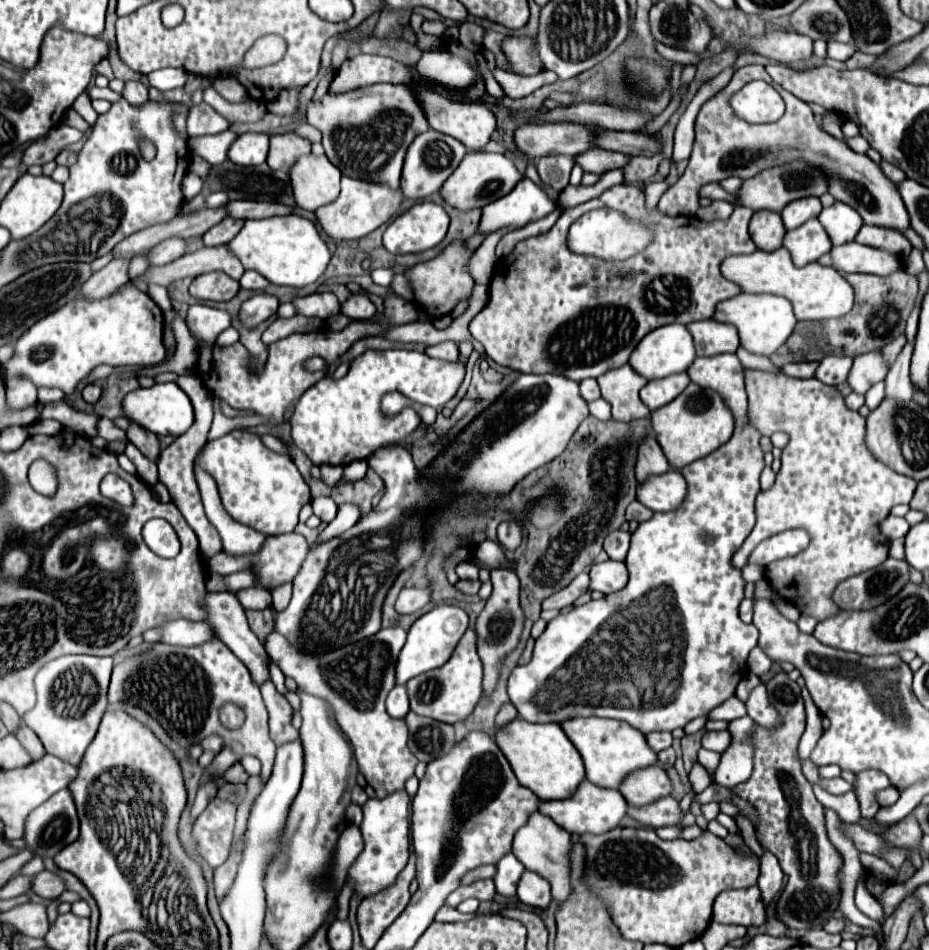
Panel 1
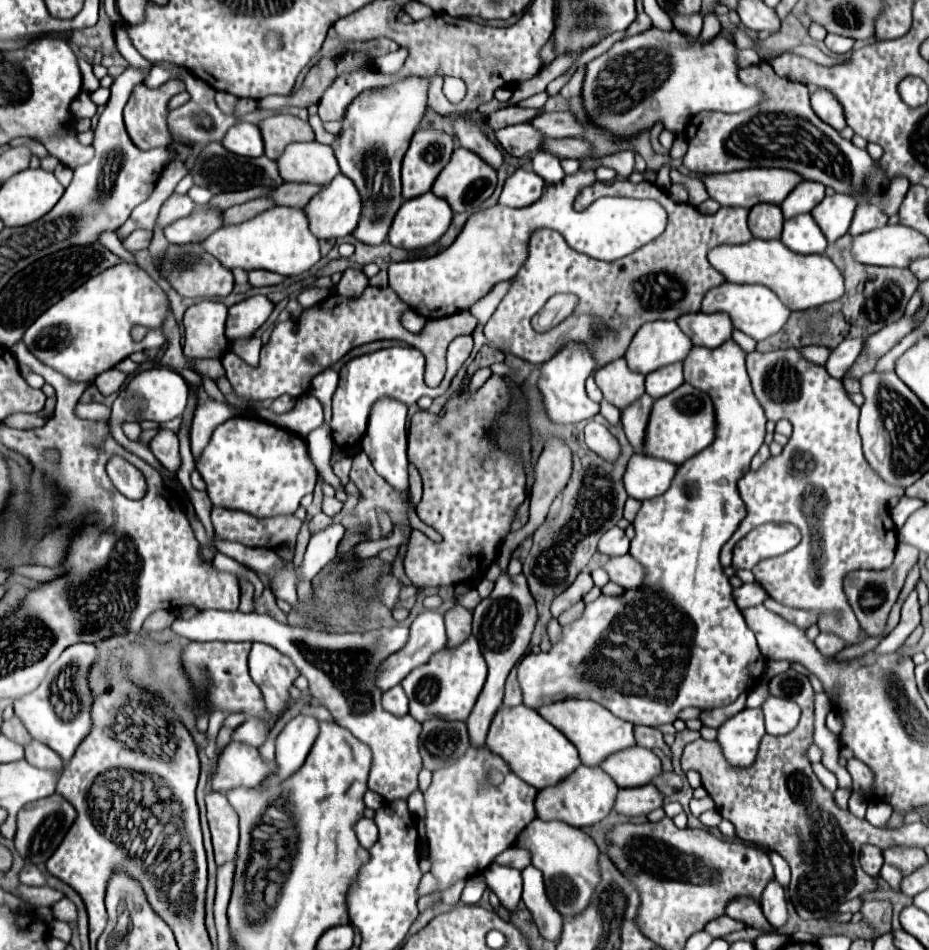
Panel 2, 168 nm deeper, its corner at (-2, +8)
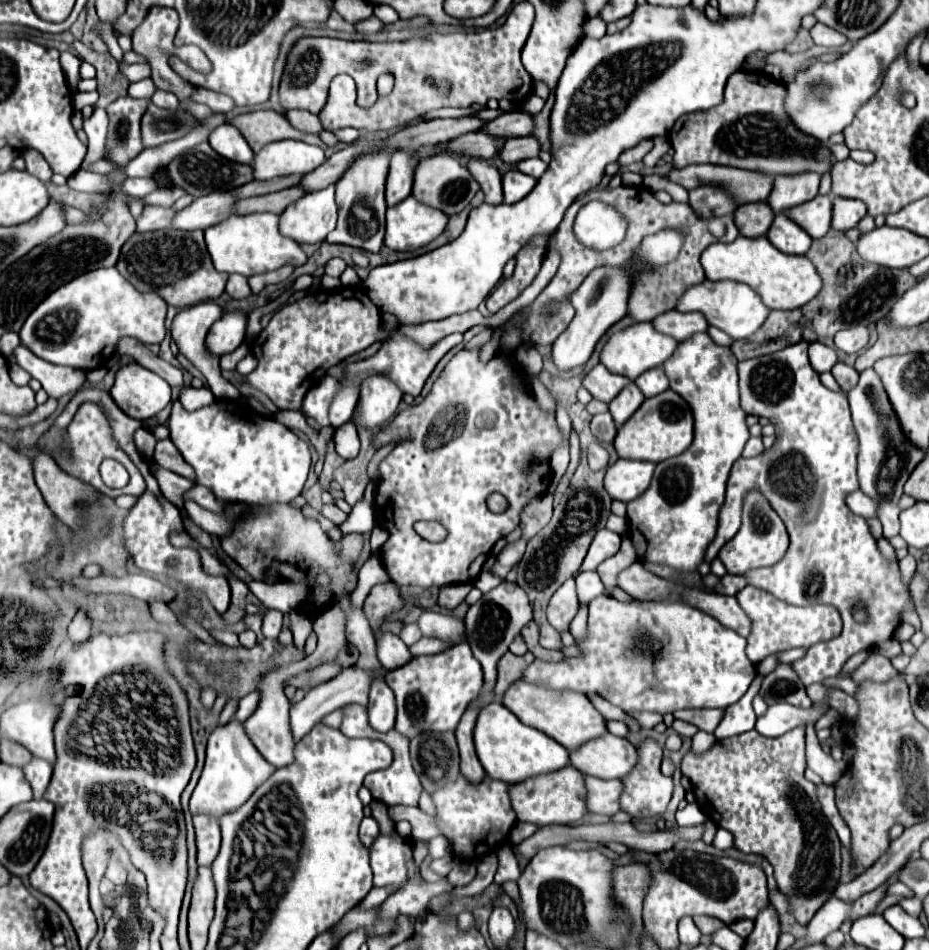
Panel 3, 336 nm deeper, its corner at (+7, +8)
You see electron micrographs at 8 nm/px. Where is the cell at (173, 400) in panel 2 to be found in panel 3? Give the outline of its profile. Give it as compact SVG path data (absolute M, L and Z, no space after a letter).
M131 362L117 370L111 396L127 416L147 420L169 404L171 386L155 372Z

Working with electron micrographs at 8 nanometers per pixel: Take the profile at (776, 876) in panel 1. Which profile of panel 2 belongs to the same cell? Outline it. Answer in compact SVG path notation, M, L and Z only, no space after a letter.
M772 878L764 892L762 892L762 898L760 898L760 906L762 906L762 912L764 916L768 918L768 922L774 926L774 928L780 928L782 924L786 924L788 920L788 912L786 912L786 898L784 898L784 888L782 884Z

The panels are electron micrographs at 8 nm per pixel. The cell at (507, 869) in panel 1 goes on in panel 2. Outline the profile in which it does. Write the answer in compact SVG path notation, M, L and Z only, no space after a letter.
M490 864L484 872L486 882L490 886L490 890L496 892L496 896L500 898L500 902L512 912L518 902L520 902L520 894L522 894L522 872L510 866L498 866L498 864Z

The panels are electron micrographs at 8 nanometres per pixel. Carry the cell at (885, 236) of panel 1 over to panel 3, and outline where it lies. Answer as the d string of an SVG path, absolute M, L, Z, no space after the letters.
M835 198L833 200L833 218L831 218L831 228L835 230L849 230L855 228L857 222L867 214L865 204L861 200L853 198Z

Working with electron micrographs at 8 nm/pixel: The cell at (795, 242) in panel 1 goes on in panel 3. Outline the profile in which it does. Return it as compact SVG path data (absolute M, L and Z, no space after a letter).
M783 214L775 216L767 240L785 254L805 254L811 246L811 236Z

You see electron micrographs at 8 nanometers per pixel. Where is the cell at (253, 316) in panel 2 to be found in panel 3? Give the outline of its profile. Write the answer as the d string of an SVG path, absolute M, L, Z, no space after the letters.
M241 310L227 312L221 320L217 320L205 338L205 348L221 358L223 354L233 352L245 338L247 328L247 314Z

